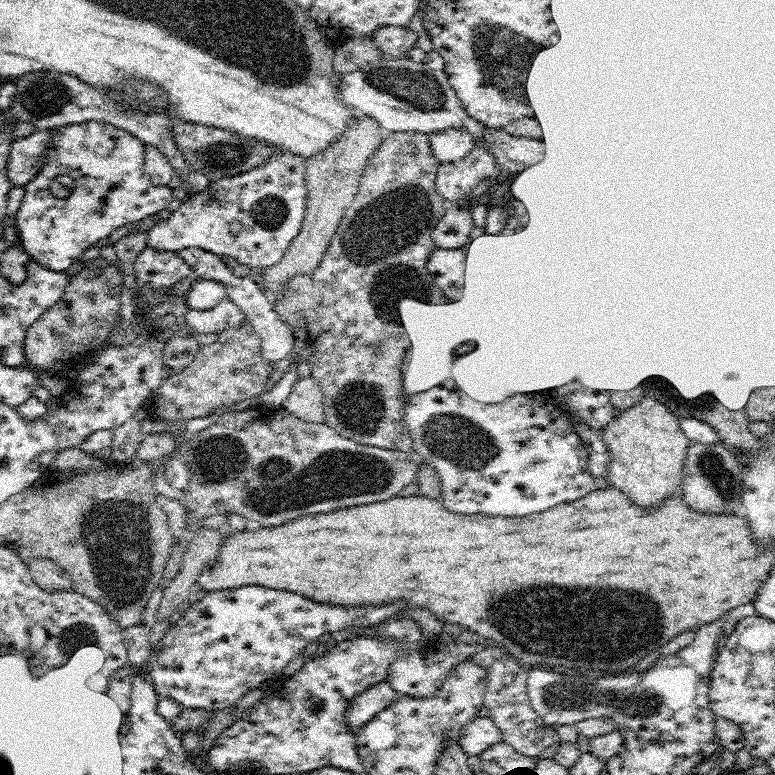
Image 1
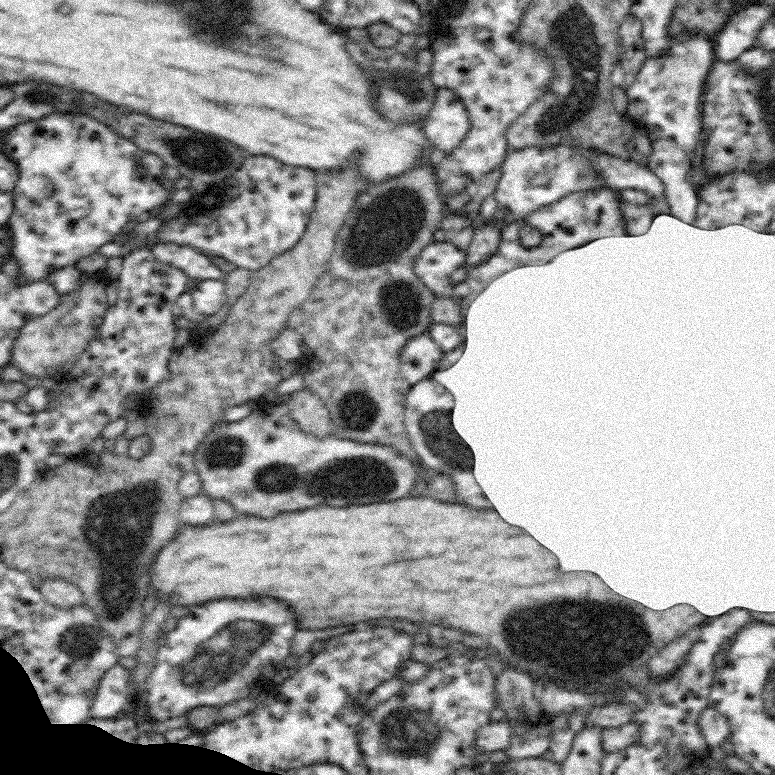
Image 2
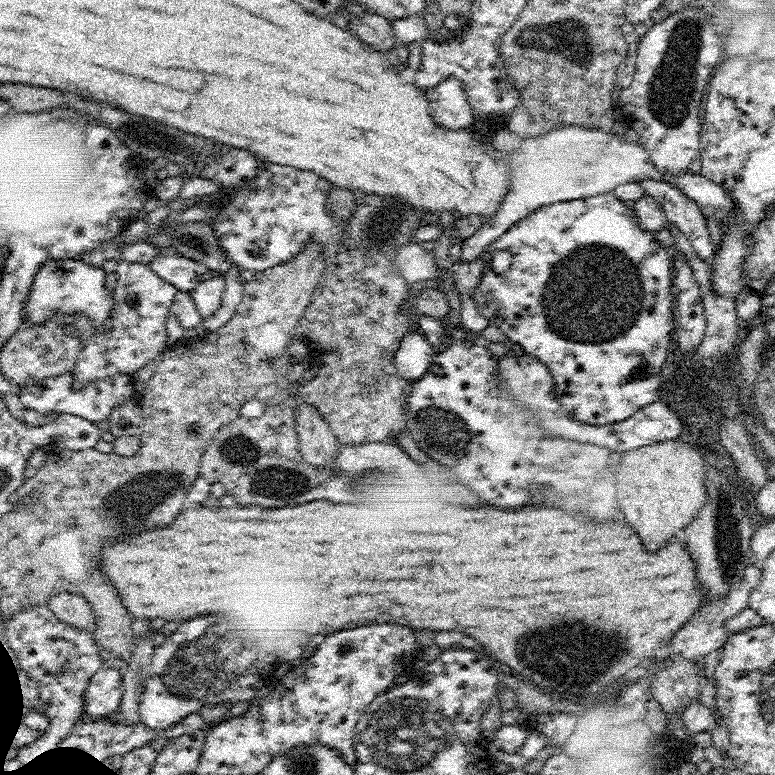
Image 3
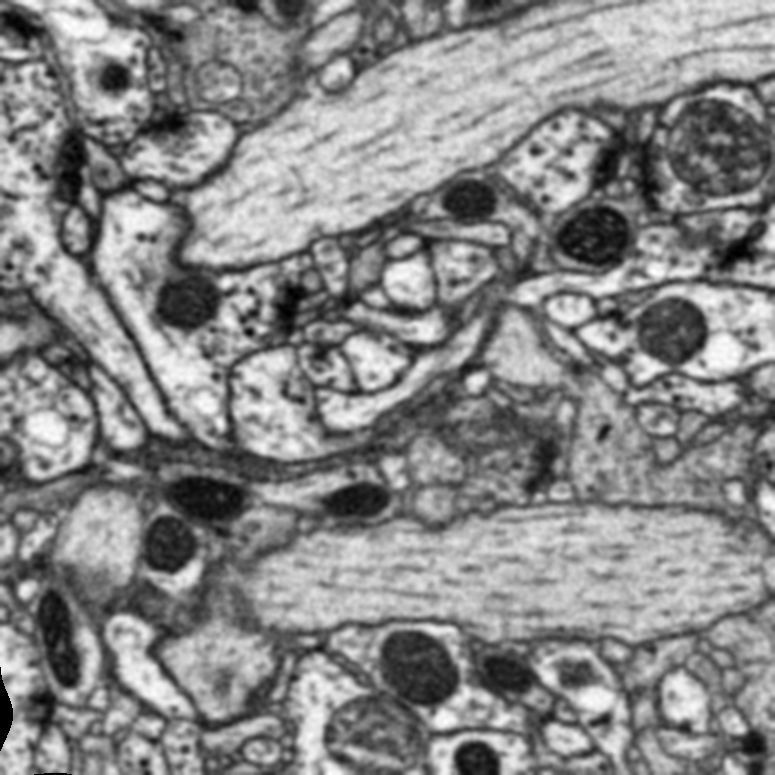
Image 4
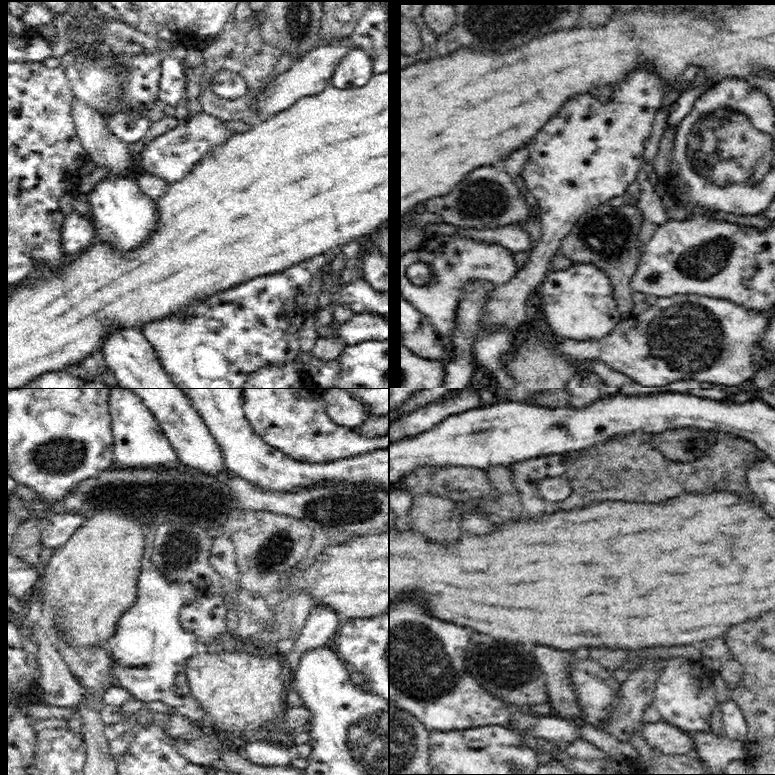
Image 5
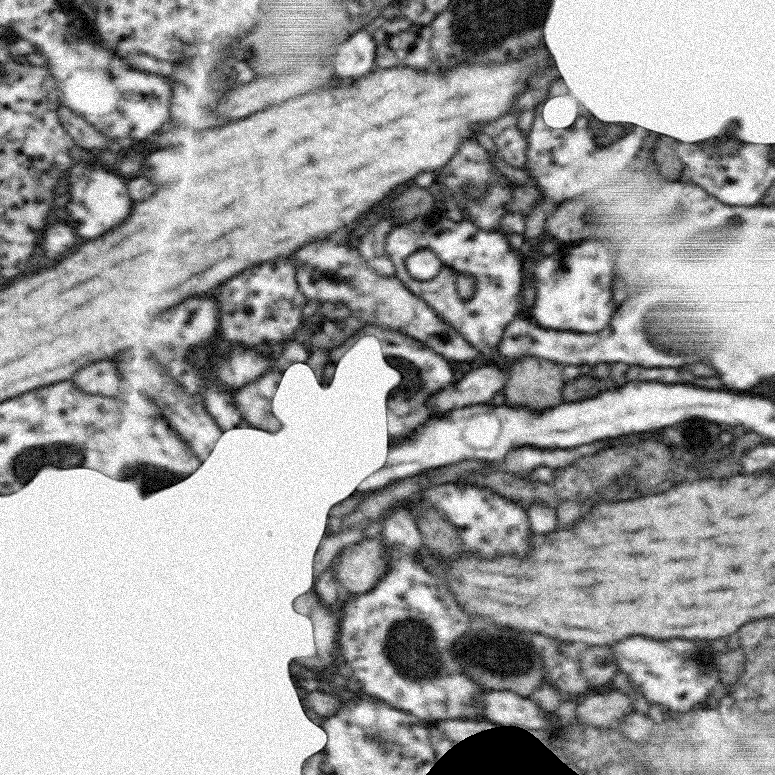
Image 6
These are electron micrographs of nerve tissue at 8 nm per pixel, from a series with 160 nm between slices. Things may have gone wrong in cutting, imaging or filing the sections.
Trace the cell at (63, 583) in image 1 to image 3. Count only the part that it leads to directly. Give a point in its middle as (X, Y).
(71, 610)

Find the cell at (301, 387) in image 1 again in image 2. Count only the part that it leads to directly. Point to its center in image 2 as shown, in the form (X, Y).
(306, 410)

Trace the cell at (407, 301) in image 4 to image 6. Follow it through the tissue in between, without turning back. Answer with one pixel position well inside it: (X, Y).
(465, 250)

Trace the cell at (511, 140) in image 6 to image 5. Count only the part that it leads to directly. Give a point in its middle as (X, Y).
(499, 11)

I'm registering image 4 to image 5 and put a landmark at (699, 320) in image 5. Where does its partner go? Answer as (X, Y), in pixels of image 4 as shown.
(686, 316)

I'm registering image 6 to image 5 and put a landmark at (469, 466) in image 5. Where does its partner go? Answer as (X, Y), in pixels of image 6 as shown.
(469, 459)

